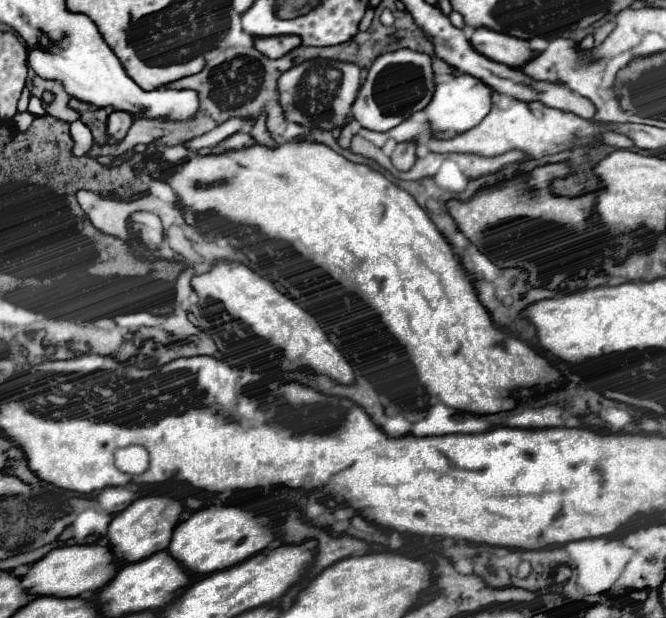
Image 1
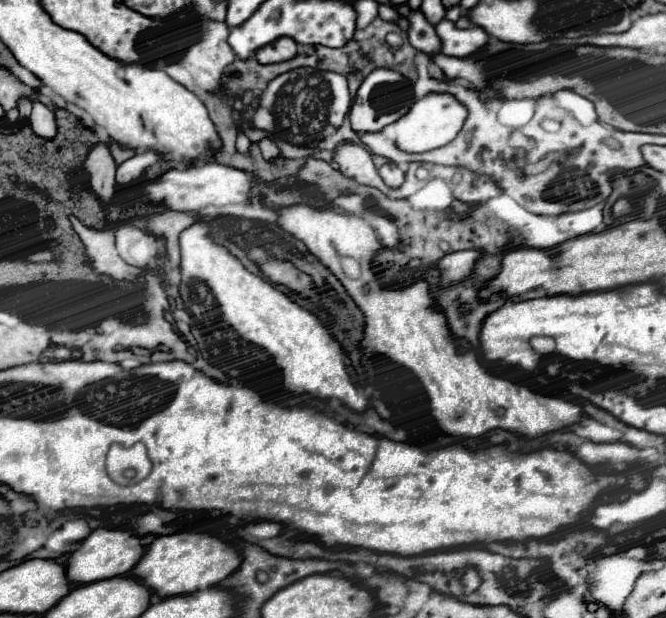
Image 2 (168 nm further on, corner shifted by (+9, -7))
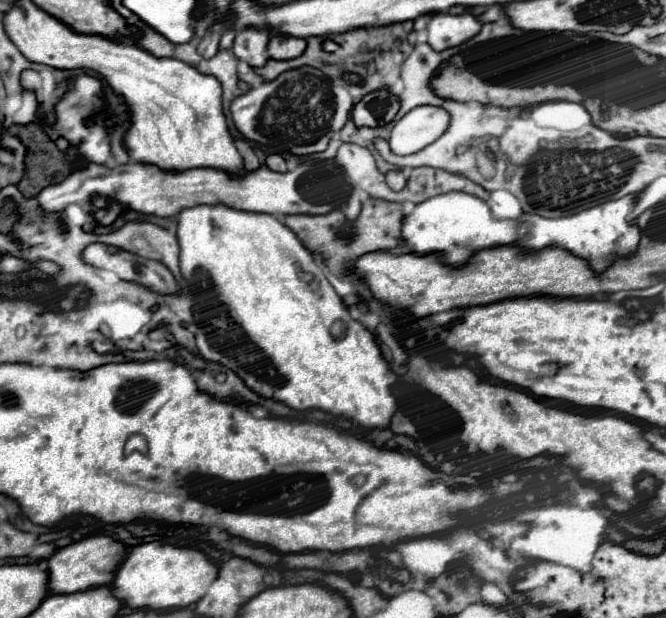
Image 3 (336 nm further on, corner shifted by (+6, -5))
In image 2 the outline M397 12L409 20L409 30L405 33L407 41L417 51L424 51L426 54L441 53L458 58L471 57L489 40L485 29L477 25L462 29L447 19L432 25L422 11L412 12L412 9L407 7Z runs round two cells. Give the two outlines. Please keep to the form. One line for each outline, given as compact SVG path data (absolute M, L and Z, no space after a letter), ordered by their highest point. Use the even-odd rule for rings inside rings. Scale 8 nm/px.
M410 7L397 11L402 17L409 20L409 30L405 33L407 41L417 51L426 54L440 53L440 38L437 38L433 25L426 20L422 11L412 12Z
M443 19L433 25L437 38L440 38L440 53L458 58L471 57L488 43L489 35L477 25L470 28L457 28L455 22Z

